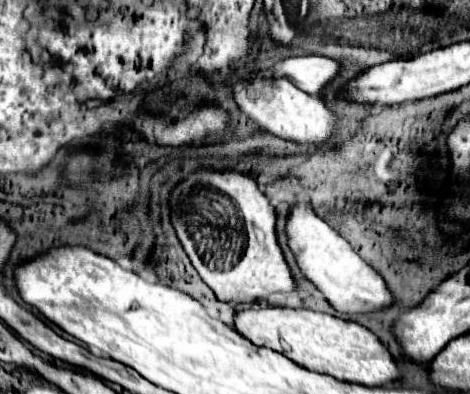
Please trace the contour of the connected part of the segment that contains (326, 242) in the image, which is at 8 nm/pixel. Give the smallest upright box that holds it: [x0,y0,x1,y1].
[288,197,396,315]

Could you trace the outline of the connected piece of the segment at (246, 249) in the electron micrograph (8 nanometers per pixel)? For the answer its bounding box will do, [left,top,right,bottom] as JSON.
[170,171,296,313]

